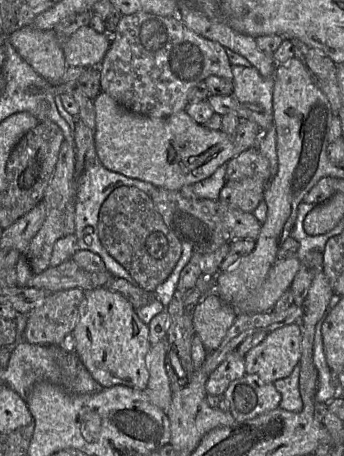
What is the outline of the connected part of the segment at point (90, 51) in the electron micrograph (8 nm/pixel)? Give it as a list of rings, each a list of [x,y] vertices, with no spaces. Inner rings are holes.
[[[89,26],[79,28],[61,46],[67,67],[94,68],[98,67],[107,53],[111,37],[106,33],[97,33]]]

